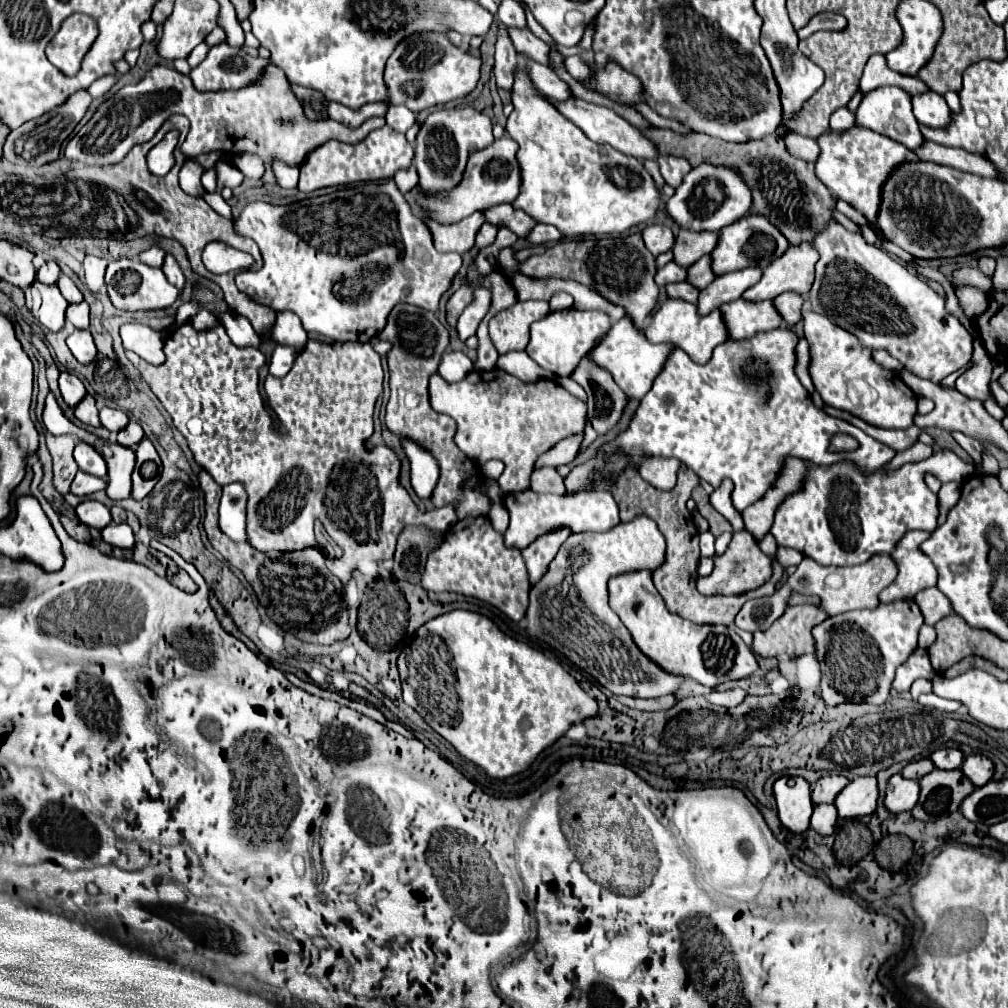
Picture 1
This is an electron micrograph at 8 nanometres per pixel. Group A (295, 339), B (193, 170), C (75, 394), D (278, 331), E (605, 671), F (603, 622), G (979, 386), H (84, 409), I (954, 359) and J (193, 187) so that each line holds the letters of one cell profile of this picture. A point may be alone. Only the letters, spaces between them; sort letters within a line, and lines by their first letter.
A D
B J
C
E F
G
H
I

